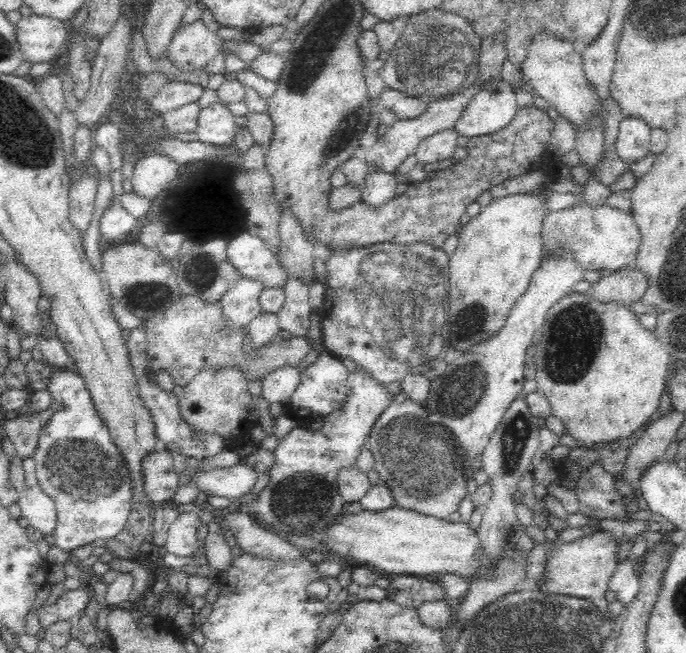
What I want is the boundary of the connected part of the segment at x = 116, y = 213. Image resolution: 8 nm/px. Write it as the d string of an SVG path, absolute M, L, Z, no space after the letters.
M116 194L101 217L99 232L104 240L119 241L135 228L136 223L137 219L122 207L120 194Z

